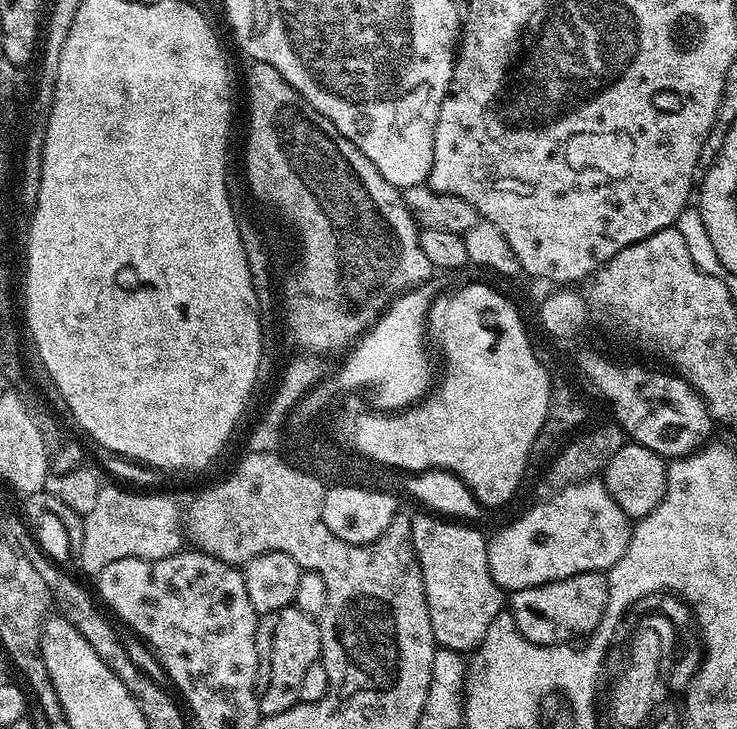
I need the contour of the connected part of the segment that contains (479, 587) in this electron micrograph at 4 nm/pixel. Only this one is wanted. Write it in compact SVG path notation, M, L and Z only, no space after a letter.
M422 515L411 517L412 541L422 570L434 638L439 647L461 654L471 653L486 638L490 622L506 608L505 589L496 585L490 574L488 540L471 523Z

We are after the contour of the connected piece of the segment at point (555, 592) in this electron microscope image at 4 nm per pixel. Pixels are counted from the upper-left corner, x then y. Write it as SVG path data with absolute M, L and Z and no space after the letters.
M579 572L570 578L555 580L542 586L533 588L523 588L511 593L512 605L510 611L512 621L516 624L516 629L535 644L562 644L575 641L575 636L579 638L587 637L602 622L606 602L608 601L608 577L603 572Z

